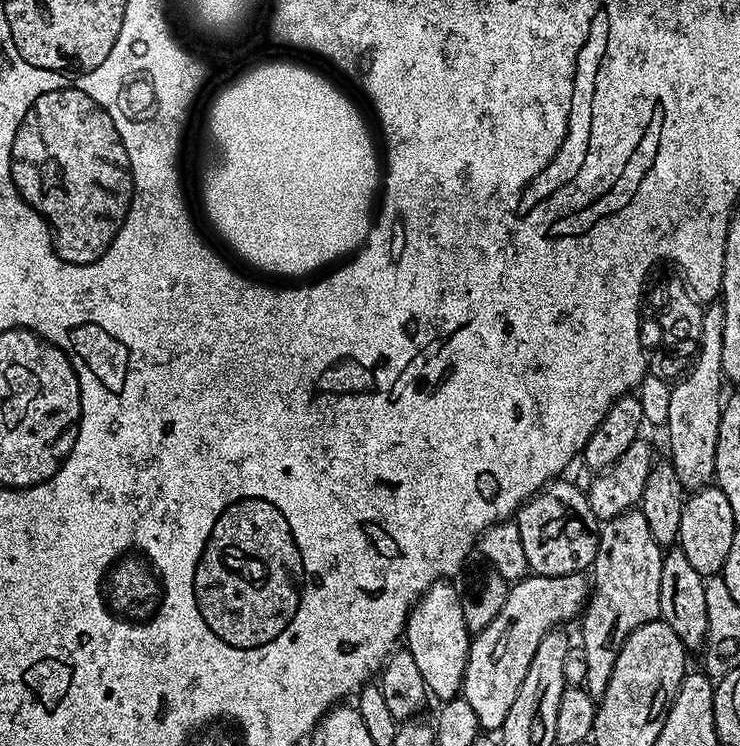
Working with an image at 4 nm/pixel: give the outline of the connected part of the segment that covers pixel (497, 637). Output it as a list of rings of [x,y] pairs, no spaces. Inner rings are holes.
[[[578,572],[565,576],[529,574],[509,588],[512,589],[508,597],[503,597],[498,618],[475,633],[468,645],[462,698],[470,702],[484,730],[503,729],[506,714],[510,714],[510,706],[514,706],[514,698],[518,698],[518,686],[522,686],[522,678],[526,678],[526,670],[530,670],[538,642],[552,629],[567,625],[567,620],[575,621],[583,613],[590,595],[590,580]]]

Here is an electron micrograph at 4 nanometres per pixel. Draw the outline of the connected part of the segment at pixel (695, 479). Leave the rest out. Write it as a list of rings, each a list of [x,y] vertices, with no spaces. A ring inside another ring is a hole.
[[[712,302],[705,307],[702,312],[701,332],[698,339],[698,347],[700,346],[700,353],[696,356],[696,365],[687,369],[686,375],[672,388],[670,394],[670,410],[669,418],[666,425],[666,432],[668,432],[668,452],[670,461],[674,468],[674,473],[678,474],[678,481],[686,490],[699,490],[707,488],[713,483],[716,474],[716,451],[718,450],[718,430],[720,429],[720,413],[722,411],[722,396],[720,400],[720,380],[722,381],[722,334],[724,333],[724,306],[720,302]]]

